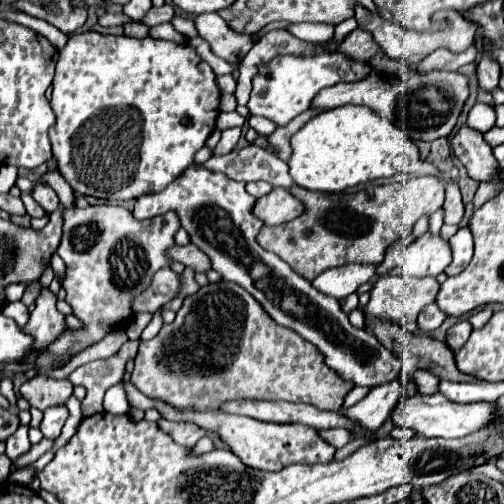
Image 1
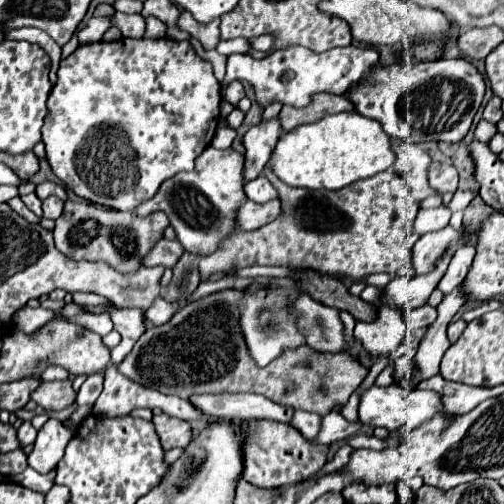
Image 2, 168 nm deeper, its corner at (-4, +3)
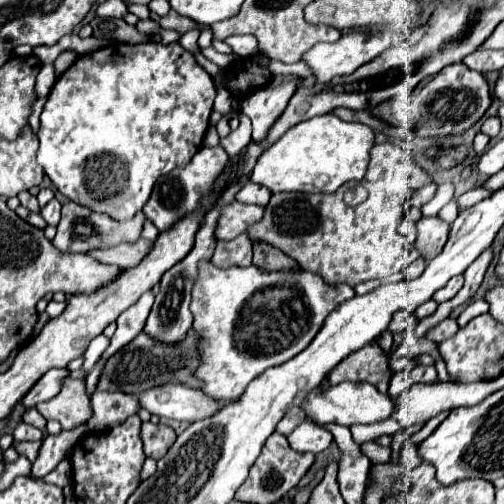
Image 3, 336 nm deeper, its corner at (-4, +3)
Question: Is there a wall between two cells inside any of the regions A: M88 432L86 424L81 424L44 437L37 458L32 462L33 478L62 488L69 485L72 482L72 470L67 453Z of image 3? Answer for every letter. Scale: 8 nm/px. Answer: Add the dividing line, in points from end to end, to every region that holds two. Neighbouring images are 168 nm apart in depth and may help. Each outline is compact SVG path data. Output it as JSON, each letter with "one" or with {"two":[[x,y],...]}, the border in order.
{"A":{"two":[[67,460],[60,461],[39,479]]}}

